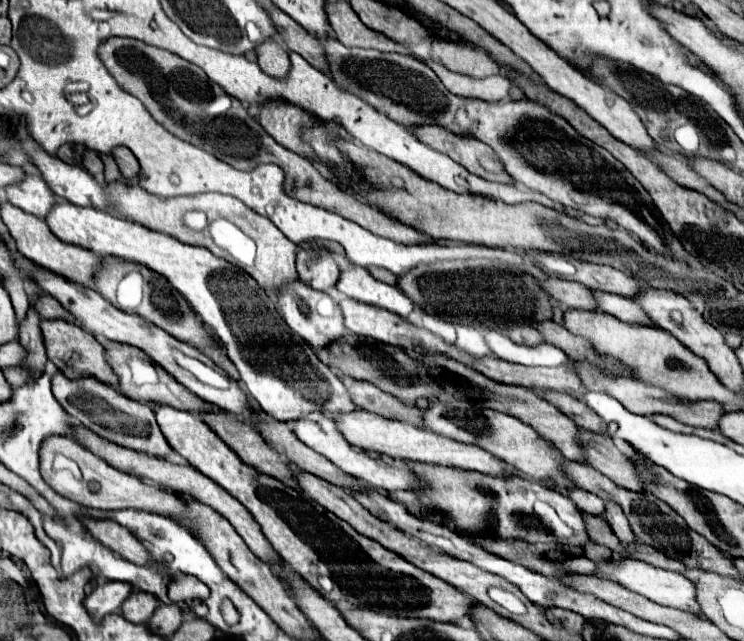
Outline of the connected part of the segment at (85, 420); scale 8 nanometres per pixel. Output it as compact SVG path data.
M62 372L54 374L52 392L72 418L76 418L82 426L86 426L100 438L110 440L118 446L124 446L124 448L130 448L136 452L146 452L146 454L160 456L160 458L168 458L172 454L172 448L168 448L168 442L164 440L164 436L156 424L154 412L152 412L152 408L148 408L148 404L134 402L134 400L122 396L118 390L108 388L92 378L68 380Z

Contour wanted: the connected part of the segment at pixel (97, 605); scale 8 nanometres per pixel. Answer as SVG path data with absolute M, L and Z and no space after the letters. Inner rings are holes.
M124 582L96 584L84 598L84 608L94 622L100 622L106 614L116 612L130 592L132 592L132 586Z

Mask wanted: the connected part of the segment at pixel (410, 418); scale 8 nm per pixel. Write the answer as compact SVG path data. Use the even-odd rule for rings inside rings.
M340 376L340 378L344 382L344 386L348 388L348 394L352 396L352 400L362 410L384 416L388 420L400 420L400 422L408 422L412 426L422 426L424 412L420 408L416 408L414 404L398 400L392 394L382 392L374 384L358 382L358 380L352 380L350 376Z

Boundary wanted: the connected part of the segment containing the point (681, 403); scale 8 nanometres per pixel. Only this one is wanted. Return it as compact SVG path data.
M576 364L580 368L580 378L584 380L584 384L588 384L590 390L604 390L608 394L612 394L626 410L634 412L634 414L642 414L642 416L650 416L650 414L666 414L676 418L682 424L690 424L696 428L708 428L714 430L718 428L718 420L720 416L726 414L726 408L714 400L686 400L680 396L672 396L670 392L664 392L662 388L644 384L640 380L634 378L616 378L616 376L604 376L602 372L596 372L596 368L592 368L590 364Z

